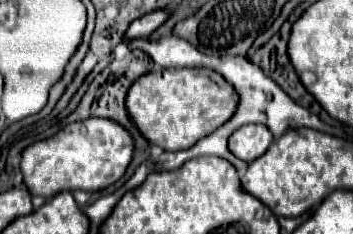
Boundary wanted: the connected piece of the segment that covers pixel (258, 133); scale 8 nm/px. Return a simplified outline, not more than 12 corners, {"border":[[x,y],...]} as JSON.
{"border":[[246,125],[230,135],[228,149],[252,163],[266,153],[272,133]]}

